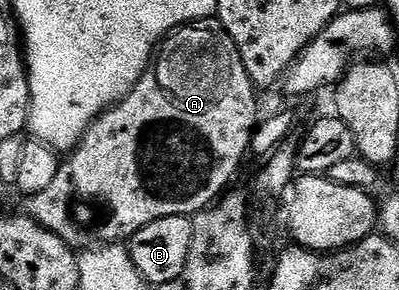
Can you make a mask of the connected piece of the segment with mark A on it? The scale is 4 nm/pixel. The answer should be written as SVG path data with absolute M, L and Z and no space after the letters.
M218 17L205 18L202 22L198 24L188 24L186 26L180 26L178 30L172 30L170 34L164 37L163 41L159 43L157 47L157 57L153 62L153 72L148 72L144 74L143 79L135 85L133 96L128 97L126 100L121 102L116 102L114 106L109 110L103 111L98 118L92 122L91 127L89 127L85 133L83 133L83 138L79 142L79 145L75 147L74 150L70 151L66 155L65 160L60 161L59 171L57 172L57 177L53 179L53 184L49 184L49 188L45 188L45 192L40 194L32 194L26 199L27 207L25 207L26 213L35 222L40 222L47 230L52 230L55 235L57 235L61 240L65 240L65 244L72 248L87 248L92 245L91 234L96 239L94 240L99 244L123 244L126 243L134 234L141 232L141 228L145 228L145 224L153 224L153 220L165 220L169 216L194 216L201 210L208 209L228 189L227 185L231 182L231 177L234 176L235 172L239 168L239 164L242 162L243 157L248 157L251 148L251 131L255 129L257 125L257 117L255 118L255 113L258 112L259 106L255 103L255 94L257 94L257 88L249 80L249 72L245 72L245 64L241 64L241 56L237 52L237 46L233 44L233 40L229 36L229 32L225 32L225 28L220 24Z

